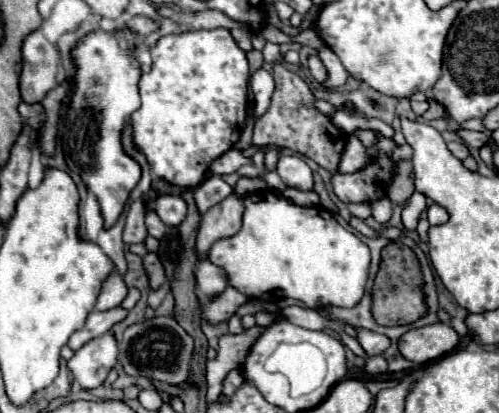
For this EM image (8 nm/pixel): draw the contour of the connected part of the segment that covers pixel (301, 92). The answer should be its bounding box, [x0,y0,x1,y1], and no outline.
[253,61,347,173]

